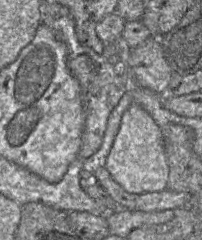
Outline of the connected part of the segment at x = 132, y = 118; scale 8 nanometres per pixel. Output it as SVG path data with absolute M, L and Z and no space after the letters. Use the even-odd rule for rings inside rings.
M132 103L123 113L105 168L114 181L129 193L143 194L167 188L169 166L161 127L140 105Z

